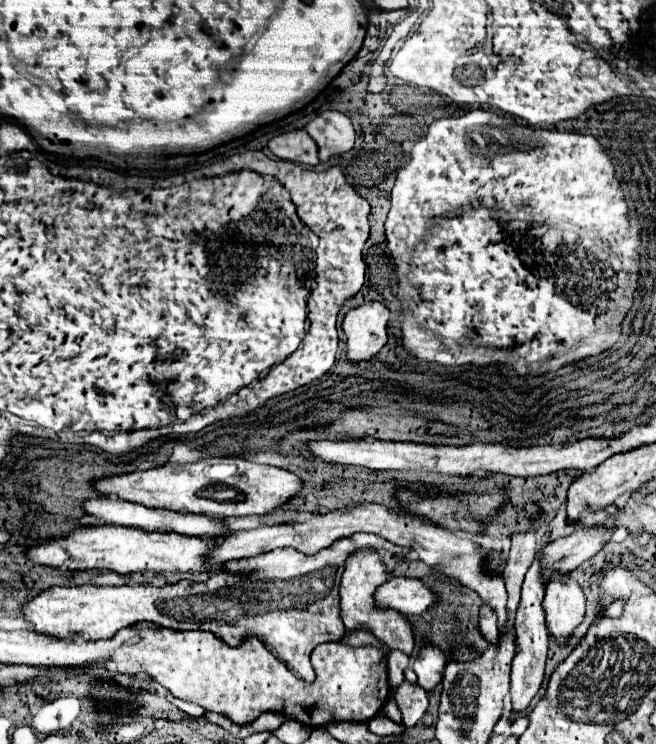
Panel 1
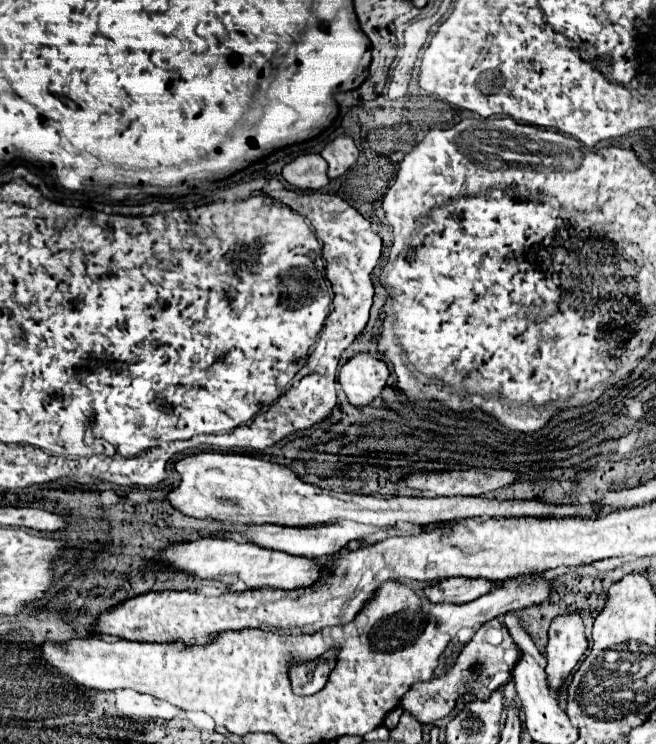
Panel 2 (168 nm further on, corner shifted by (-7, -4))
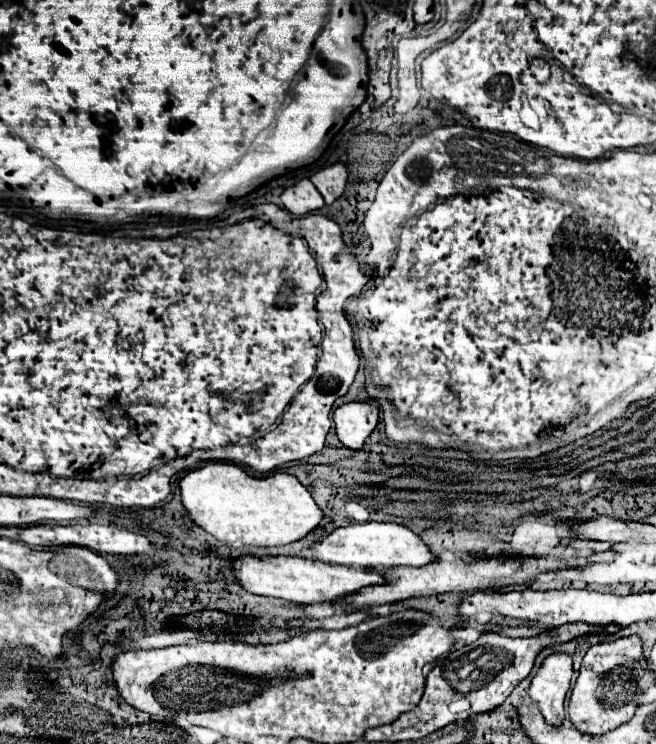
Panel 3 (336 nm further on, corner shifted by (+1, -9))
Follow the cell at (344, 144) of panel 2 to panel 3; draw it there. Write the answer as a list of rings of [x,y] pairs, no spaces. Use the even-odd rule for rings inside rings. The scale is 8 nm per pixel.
[[[334,163],[326,169],[320,169],[316,175],[310,177],[310,181],[318,189],[318,193],[324,197],[326,205],[332,205],[344,193],[346,177],[348,177],[346,167],[342,163]]]

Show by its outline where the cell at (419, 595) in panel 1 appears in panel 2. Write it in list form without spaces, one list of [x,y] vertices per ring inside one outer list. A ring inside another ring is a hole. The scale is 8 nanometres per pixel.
[[[446,578],[446,580],[438,580],[430,586],[426,586],[424,598],[430,600],[432,604],[438,602],[450,602],[450,604],[466,604],[476,600],[478,596],[484,596],[486,592],[490,592],[490,588],[494,586],[494,582],[490,580],[472,580],[472,578]]]

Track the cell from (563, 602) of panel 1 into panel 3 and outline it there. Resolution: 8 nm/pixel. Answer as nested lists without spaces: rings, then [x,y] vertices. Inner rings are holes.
[[[552,653],[544,659],[540,671],[530,683],[528,697],[538,705],[546,723],[560,727],[564,721],[564,697],[572,679],[572,657],[566,653]]]

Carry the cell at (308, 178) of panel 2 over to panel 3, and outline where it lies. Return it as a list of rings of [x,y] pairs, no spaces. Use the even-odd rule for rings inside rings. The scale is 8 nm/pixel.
[[[302,179],[300,183],[296,183],[294,187],[286,189],[282,193],[282,203],[284,207],[292,213],[292,215],[306,215],[306,213],[312,213],[312,211],[318,211],[324,207],[324,201],[322,201],[322,195],[316,193],[314,185],[308,181],[308,179]]]

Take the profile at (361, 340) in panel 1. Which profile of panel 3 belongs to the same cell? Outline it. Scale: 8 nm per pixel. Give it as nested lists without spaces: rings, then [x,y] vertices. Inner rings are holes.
[[[374,401],[342,405],[334,411],[334,425],[340,443],[350,451],[360,451],[378,425],[378,405]]]

